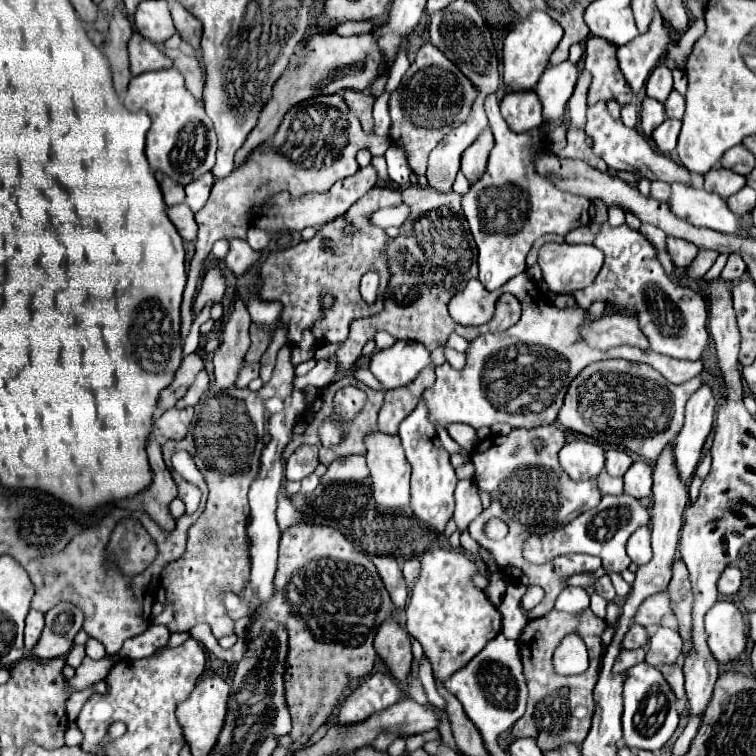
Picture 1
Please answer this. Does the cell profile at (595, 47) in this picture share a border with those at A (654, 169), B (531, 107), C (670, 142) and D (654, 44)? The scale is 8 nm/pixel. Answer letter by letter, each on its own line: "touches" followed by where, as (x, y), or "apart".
A: touches (597, 101)
B: apart
C: apart
D: touches (622, 73)

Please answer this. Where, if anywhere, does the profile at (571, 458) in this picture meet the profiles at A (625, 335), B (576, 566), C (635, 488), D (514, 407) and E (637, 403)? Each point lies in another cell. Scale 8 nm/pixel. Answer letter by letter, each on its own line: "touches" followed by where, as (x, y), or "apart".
A: apart
B: touches (566, 472)
C: apart
D: apart
E: touches (593, 440)

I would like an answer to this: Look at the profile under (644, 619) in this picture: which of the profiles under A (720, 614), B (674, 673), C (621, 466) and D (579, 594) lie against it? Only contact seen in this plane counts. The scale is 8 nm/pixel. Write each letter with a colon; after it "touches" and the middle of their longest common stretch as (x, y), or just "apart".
A: apart
B: apart
C: apart
D: apart

